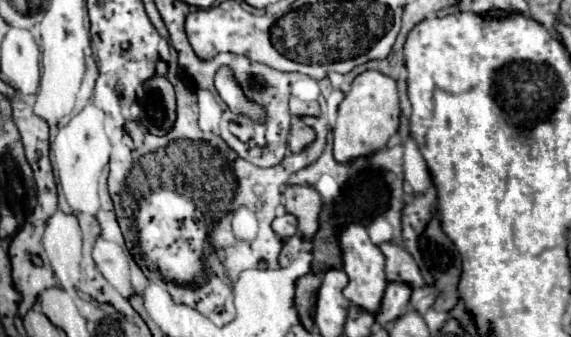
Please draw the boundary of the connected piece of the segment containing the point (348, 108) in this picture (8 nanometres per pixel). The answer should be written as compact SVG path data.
M376 69L360 73L352 81L352 89L344 95L334 123L334 157L340 163L350 163L360 155L370 155L388 145L400 125L400 103L396 81Z

